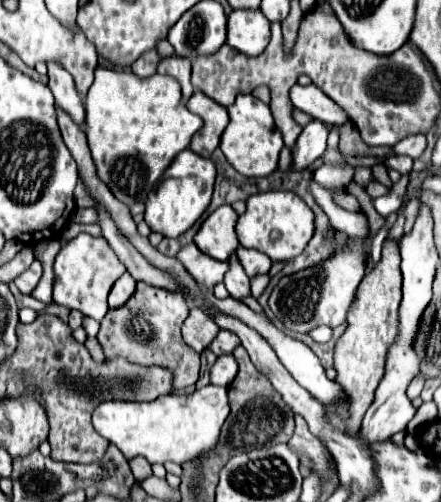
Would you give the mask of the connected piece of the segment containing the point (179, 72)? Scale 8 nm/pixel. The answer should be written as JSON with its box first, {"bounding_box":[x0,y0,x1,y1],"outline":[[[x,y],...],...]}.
{"bounding_box":[158,57,194,103],"outline":[[[166,57],[160,59],[158,63],[158,73],[160,75],[172,75],[178,79],[178,83],[182,85],[182,101],[186,103],[190,99],[190,95],[194,93],[194,87],[190,83],[190,61],[184,57]]]}

